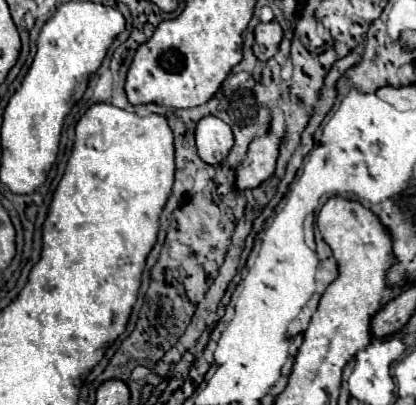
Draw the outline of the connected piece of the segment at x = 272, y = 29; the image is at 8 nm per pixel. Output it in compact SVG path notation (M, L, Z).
M268 22L268 24L258 24L256 30L256 42L254 42L254 56L258 60L270 60L276 52L278 52L278 46L280 46L280 40L282 40L282 28L278 22Z

